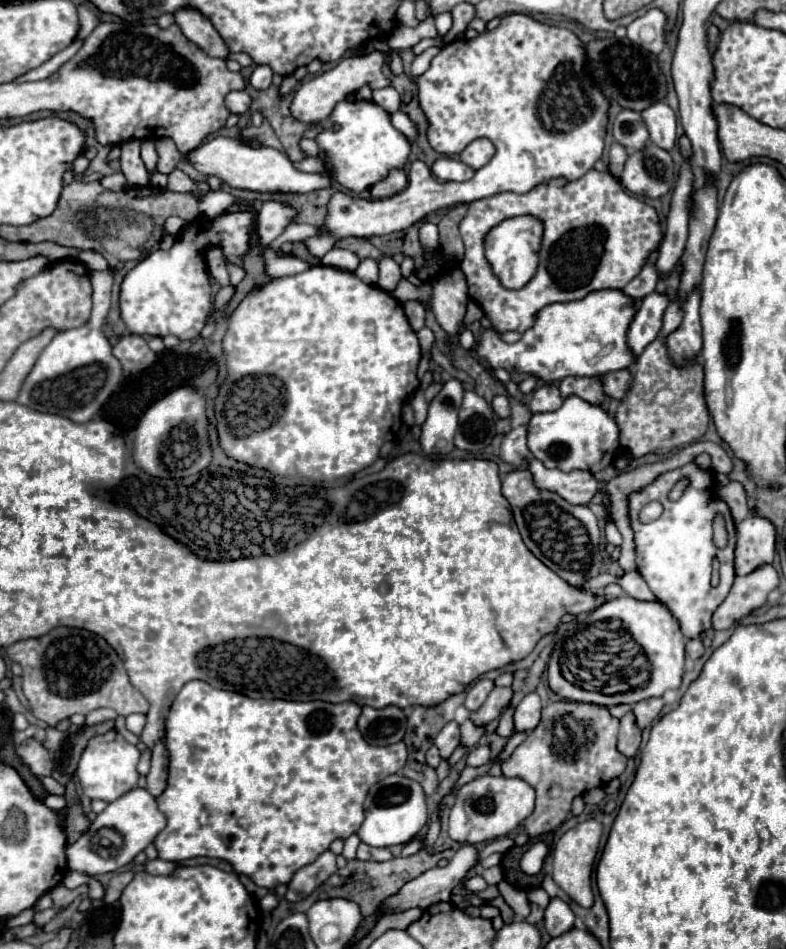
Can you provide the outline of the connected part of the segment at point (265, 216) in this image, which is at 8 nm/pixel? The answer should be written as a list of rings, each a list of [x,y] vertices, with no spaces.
[[[265,202],[255,218],[255,232],[259,236],[259,244],[269,244],[275,240],[289,224],[297,212],[279,202]]]

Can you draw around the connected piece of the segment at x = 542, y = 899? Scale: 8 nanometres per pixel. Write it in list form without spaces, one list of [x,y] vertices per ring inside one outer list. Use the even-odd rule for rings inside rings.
[[[535,888],[535,890],[529,890],[527,892],[529,894],[529,900],[533,902],[533,904],[537,904],[537,906],[541,906],[541,908],[547,908],[547,904],[549,904],[549,894],[543,890],[543,888]]]

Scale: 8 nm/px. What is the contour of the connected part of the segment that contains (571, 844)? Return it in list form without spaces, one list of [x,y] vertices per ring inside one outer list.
[[[585,820],[579,822],[575,828],[567,830],[559,842],[555,844],[553,850],[553,880],[561,886],[561,890],[567,892],[571,900],[581,904],[583,908],[593,906],[593,892],[591,892],[591,872],[593,872],[593,862],[599,850],[599,840],[603,834],[603,826],[597,820]]]

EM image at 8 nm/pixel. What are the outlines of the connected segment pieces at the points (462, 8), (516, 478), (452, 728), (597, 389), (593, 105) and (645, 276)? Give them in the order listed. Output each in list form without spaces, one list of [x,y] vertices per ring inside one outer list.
[[[457,4],[451,10],[451,16],[453,16],[453,28],[449,30],[447,36],[443,36],[443,40],[447,40],[447,42],[451,42],[453,38],[457,38],[457,34],[467,30],[469,22],[475,18],[475,6],[473,4]]]
[[[513,470],[505,476],[503,496],[507,498],[521,538],[531,554],[535,554],[547,568],[561,576],[571,586],[597,576],[603,568],[603,554],[599,552],[599,526],[597,518],[587,506],[575,506],[559,494],[539,490],[533,484],[529,470]]]
[[[449,722],[441,728],[441,732],[435,738],[435,746],[439,748],[439,754],[443,760],[447,760],[453,754],[453,750],[459,746],[459,736],[461,732],[459,732],[457,722]]]
[[[567,376],[565,380],[559,382],[559,390],[561,390],[561,398],[569,398],[569,396],[579,396],[581,400],[599,406],[605,398],[603,392],[603,384],[599,378],[579,378],[579,376]]]
[[[507,14],[501,18],[495,30],[485,30],[473,40],[453,40],[443,46],[441,52],[433,58],[429,70],[417,78],[421,108],[427,114],[429,144],[445,156],[457,156],[467,144],[477,138],[489,138],[495,144],[495,156],[489,164],[477,170],[477,176],[463,184],[447,184],[445,188],[405,188],[403,192],[381,198],[365,200],[361,196],[351,196],[345,192],[335,192],[327,204],[327,216],[319,226],[319,234],[305,238],[303,244],[307,250],[321,258],[327,254],[339,240],[345,238],[371,238],[385,236],[391,232],[405,230],[415,222],[423,220],[427,214],[455,206],[469,204],[473,200],[489,198],[499,192],[529,192],[531,188],[545,184],[553,178],[579,180],[593,164],[601,158],[607,132],[607,112],[609,100],[601,90],[587,78],[583,72],[585,50],[581,40],[565,28],[553,28],[541,24],[525,14]]]
[[[653,252],[649,256],[649,262],[645,264],[645,268],[639,272],[639,276],[635,276],[625,288],[623,288],[623,294],[627,294],[629,298],[633,300],[641,300],[645,298],[647,294],[651,294],[655,290],[655,284],[657,284],[657,270],[653,266],[657,258],[657,252]]]

